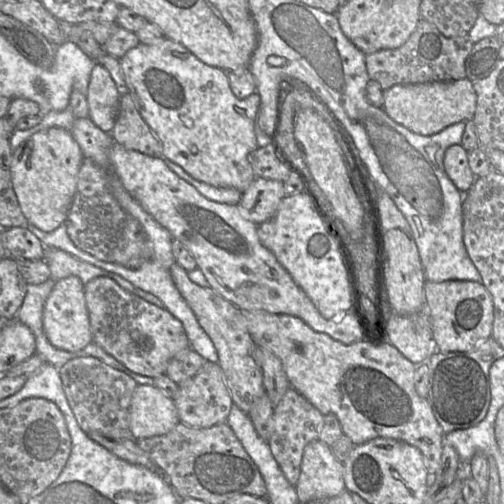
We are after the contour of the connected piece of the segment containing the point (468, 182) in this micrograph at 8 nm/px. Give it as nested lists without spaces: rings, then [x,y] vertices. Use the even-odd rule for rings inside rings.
[[[460,144],[446,149],[443,167],[449,179],[462,193],[469,190],[476,178],[469,167],[467,151]]]

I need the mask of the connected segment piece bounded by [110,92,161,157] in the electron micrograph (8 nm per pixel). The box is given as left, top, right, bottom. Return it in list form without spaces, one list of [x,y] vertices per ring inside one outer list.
[[[130,92],[121,95],[115,125],[110,132],[113,140],[128,150],[161,157],[161,144],[140,115]]]

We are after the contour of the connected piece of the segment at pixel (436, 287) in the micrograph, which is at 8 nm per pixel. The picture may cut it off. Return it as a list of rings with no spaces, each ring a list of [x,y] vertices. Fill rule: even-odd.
[[[448,280],[426,282],[425,309],[432,324],[435,349],[442,353],[465,352],[491,338],[494,319],[493,300],[482,283]]]

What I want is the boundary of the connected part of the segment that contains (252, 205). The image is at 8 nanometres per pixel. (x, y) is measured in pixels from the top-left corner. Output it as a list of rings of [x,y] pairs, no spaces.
[[[255,177],[238,206],[247,219],[260,225],[274,215],[285,196],[283,182]]]

